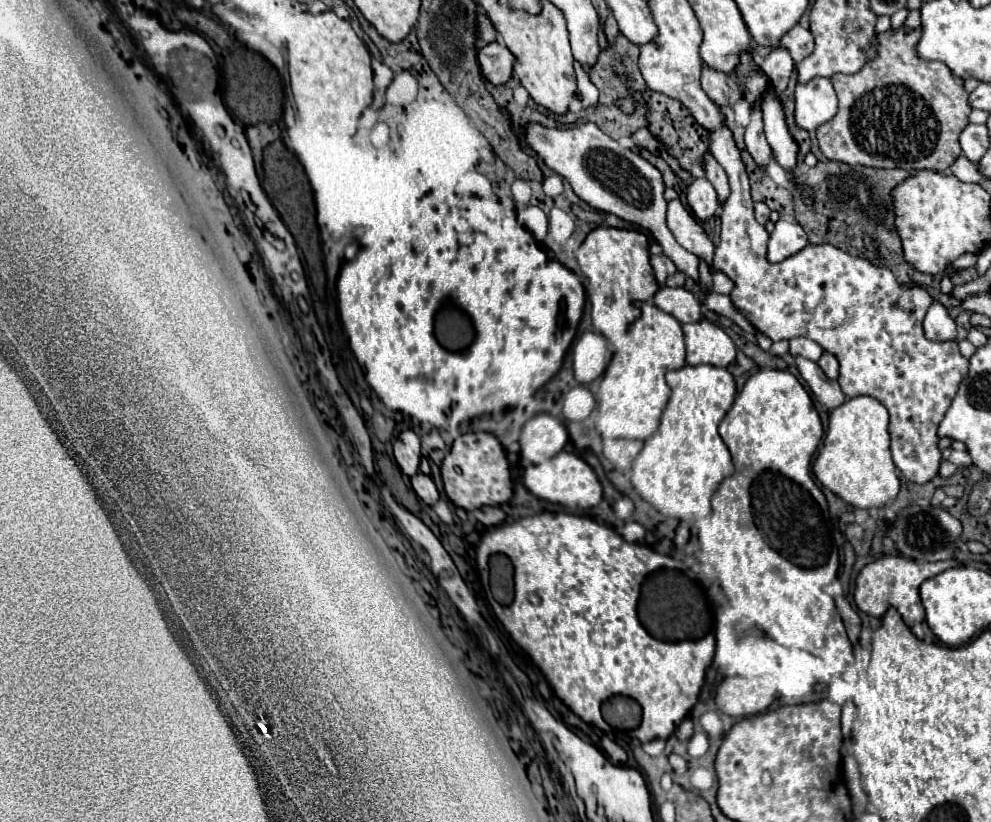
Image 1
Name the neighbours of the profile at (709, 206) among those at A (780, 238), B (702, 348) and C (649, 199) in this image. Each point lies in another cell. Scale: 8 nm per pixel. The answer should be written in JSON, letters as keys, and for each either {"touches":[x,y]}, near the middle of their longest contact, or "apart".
{"A":"apart","B":"apart","C":"apart"}

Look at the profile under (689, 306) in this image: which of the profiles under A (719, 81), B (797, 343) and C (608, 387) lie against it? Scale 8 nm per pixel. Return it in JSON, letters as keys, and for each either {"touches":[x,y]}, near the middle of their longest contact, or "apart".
{"A":"apart","B":"apart","C":{"touches":[666,312]}}

